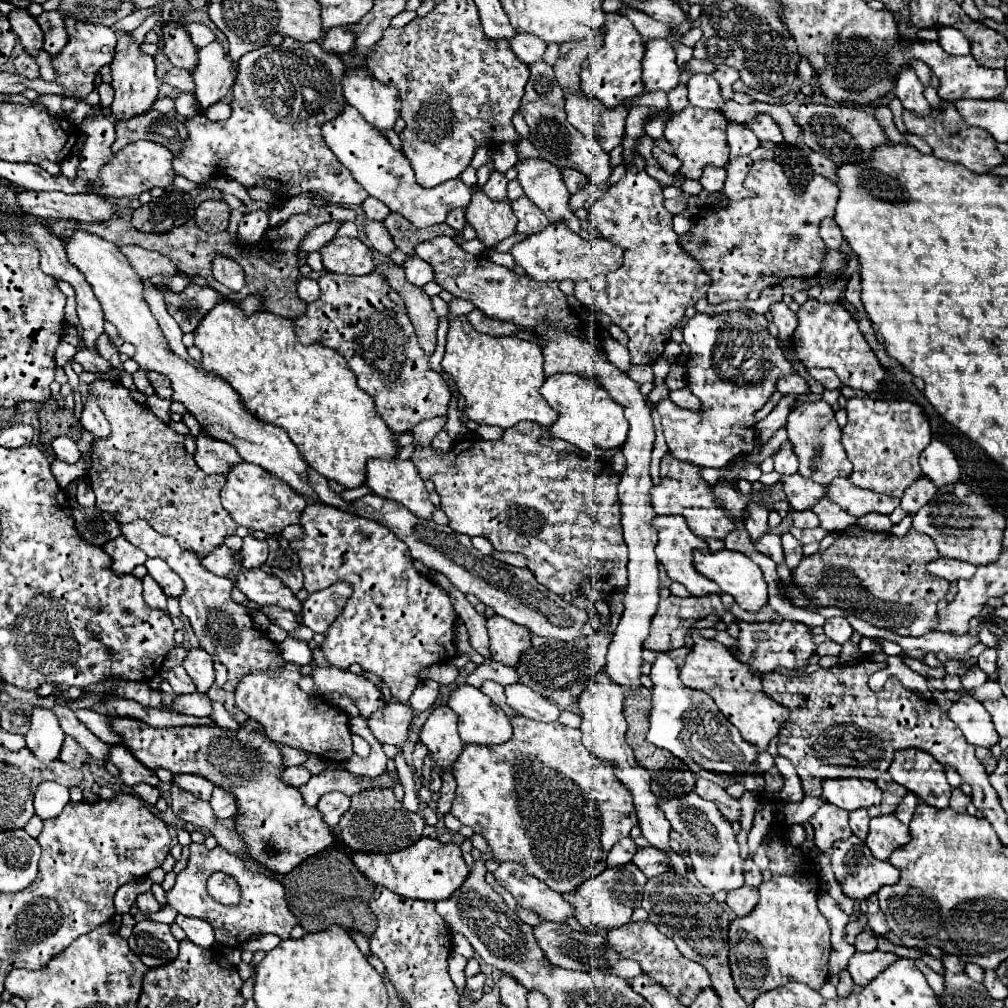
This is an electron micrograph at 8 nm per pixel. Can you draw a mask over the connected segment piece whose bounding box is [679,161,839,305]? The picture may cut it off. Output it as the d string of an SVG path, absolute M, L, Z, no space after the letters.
M755 161L743 185L751 189L751 197L729 201L725 209L705 207L691 231L679 237L681 247L701 263L713 281L707 291L711 305L731 299L745 301L753 289L763 291L787 277L809 279L821 273L825 243L819 237L819 225L825 217L835 215L839 189L819 175L813 175L801 189L785 177L783 167L775 161Z

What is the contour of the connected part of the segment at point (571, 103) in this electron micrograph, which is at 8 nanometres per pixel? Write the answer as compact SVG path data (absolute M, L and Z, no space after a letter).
M577 91L577 95L565 95L565 111L569 123L581 133L595 137L605 151L621 145L627 109L605 109L605 105L597 103L597 99L589 99L589 95Z

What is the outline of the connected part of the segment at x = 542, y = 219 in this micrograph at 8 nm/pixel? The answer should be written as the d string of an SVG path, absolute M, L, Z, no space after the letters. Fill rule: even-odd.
M519 197L519 199L511 201L511 207L513 207L515 217L519 219L517 233L533 235L549 225L549 219L545 217L545 213L537 205L533 205L527 197Z

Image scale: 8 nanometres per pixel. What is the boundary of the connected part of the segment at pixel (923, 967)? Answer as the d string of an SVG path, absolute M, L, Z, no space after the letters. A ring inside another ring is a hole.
M916 959L914 963L921 970L921 972L925 975L929 985L934 990L935 994L939 998L942 997L945 991L945 987L943 984L943 977L935 973L921 959Z

